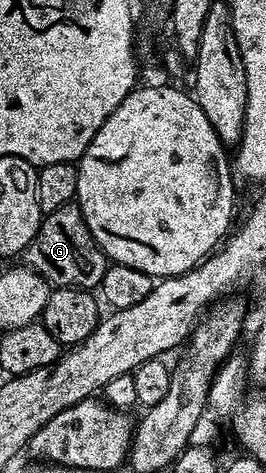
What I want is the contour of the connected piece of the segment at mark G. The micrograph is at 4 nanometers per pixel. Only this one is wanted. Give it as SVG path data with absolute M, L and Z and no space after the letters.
M75 203L47 213L34 242L24 251L23 263L57 288L95 289L102 282L110 263L104 251L94 242L79 207Z

